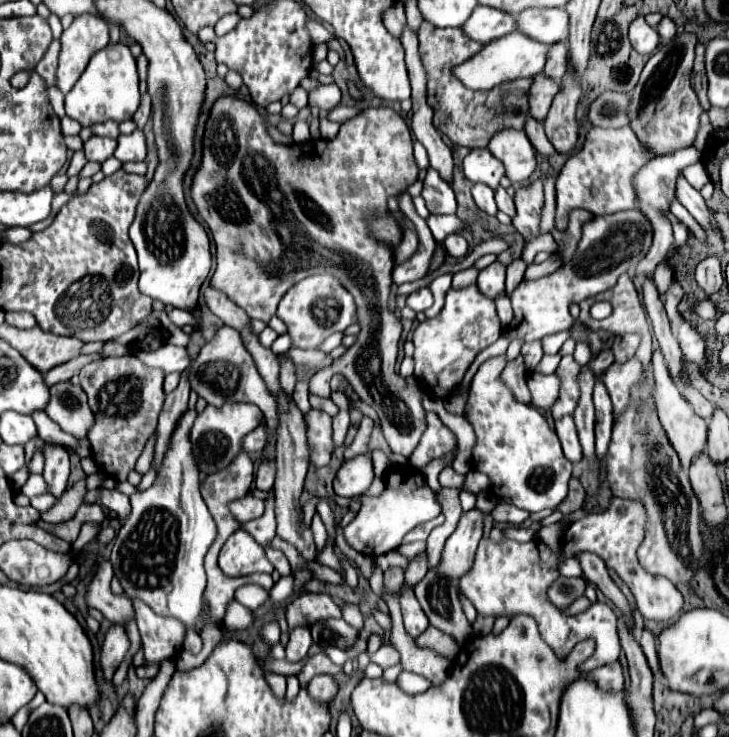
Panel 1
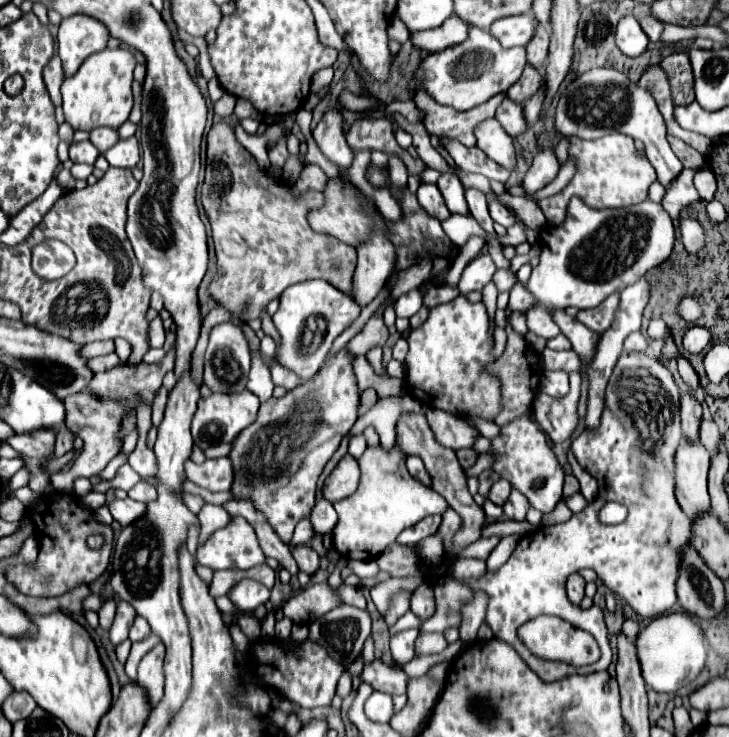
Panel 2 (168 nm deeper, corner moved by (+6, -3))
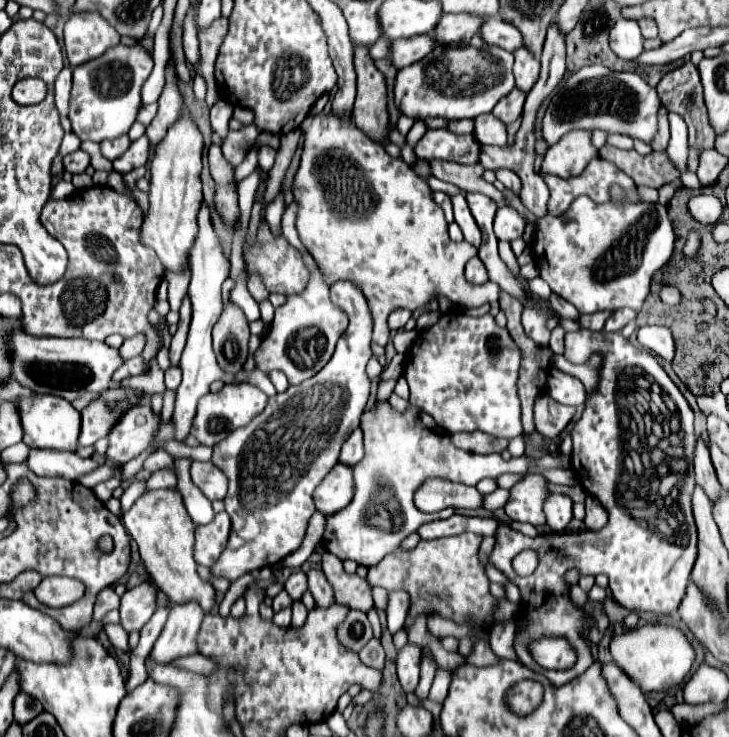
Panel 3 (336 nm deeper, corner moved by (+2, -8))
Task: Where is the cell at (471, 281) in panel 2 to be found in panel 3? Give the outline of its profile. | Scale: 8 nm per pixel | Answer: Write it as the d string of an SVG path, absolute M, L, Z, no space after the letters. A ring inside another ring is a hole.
M478 257L468 261L468 265L466 265L466 279L472 285L482 285L482 283L486 283L490 279L488 271L484 269L484 263Z

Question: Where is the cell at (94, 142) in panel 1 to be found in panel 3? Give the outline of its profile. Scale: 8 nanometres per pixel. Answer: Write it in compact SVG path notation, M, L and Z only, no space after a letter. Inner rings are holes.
M78 149L78 151L64 157L64 169L70 171L70 173L84 173L84 169L88 165L90 165L90 157L82 149Z

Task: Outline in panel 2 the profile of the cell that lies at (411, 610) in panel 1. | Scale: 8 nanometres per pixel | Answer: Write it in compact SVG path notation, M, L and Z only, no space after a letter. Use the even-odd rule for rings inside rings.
M402 630L392 636L390 650L392 650L392 658L398 666L404 666L406 662L410 662L416 656L416 646L414 646L416 638L418 638L418 630Z

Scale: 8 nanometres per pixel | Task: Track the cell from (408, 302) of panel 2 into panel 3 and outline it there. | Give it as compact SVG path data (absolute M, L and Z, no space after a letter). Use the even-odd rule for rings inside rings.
M400 307L400 309L396 309L396 311L390 313L390 317L388 317L388 325L390 325L390 329L402 329L402 327L408 323L410 317L412 317L412 311Z

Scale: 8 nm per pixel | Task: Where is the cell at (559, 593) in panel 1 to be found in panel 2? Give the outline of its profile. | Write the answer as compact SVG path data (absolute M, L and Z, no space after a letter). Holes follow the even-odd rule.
M572 574L572 576L568 578L568 584L566 584L566 588L568 588L568 598L570 598L574 604L580 604L580 600L584 598L584 586L586 586L586 582L584 582L584 578L582 578L580 574Z

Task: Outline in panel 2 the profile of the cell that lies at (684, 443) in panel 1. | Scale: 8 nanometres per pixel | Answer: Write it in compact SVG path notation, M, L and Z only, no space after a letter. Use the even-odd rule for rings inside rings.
M682 442L676 452L676 498L682 506L684 514L694 522L702 512L710 508L708 496L708 468L710 468L710 454L706 448L696 442L688 444Z

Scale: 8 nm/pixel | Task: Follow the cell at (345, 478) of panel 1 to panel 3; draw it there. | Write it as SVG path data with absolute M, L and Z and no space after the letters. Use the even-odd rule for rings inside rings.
M338 463L328 473L328 477L318 485L314 493L316 509L324 515L332 515L344 509L354 497L354 475L352 467Z

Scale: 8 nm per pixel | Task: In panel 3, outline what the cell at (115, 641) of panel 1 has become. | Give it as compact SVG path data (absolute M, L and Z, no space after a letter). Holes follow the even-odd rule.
M140 583L122 595L120 625L126 629L126 633L140 631L144 623L152 617L152 613L156 611L156 593L156 585Z

